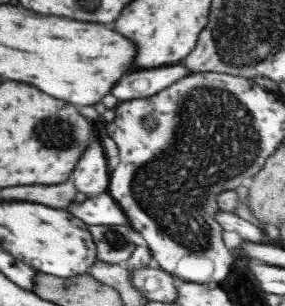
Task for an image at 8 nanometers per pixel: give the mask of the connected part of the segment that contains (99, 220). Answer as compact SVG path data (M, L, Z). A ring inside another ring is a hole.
M104 192L93 198L87 198L80 203L70 205L70 213L89 225L128 225L125 213L114 202L114 199Z

